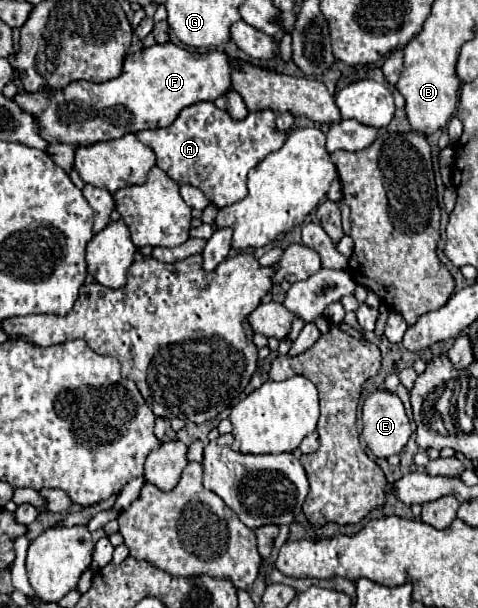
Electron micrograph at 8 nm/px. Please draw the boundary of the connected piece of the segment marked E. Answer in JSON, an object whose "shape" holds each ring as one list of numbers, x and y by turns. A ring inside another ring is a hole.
{"shape":[[371,391,363,403,363,437,377,457,401,453,411,437,409,419,397,393]]}

